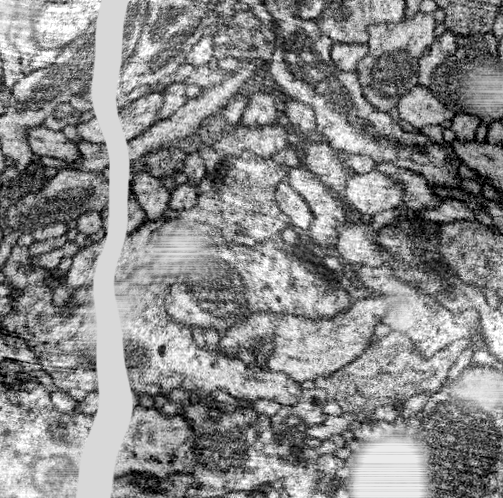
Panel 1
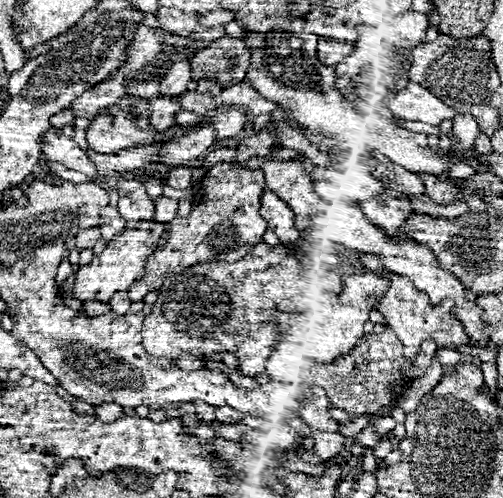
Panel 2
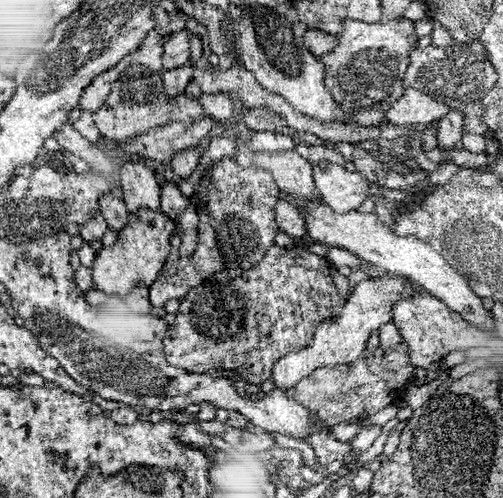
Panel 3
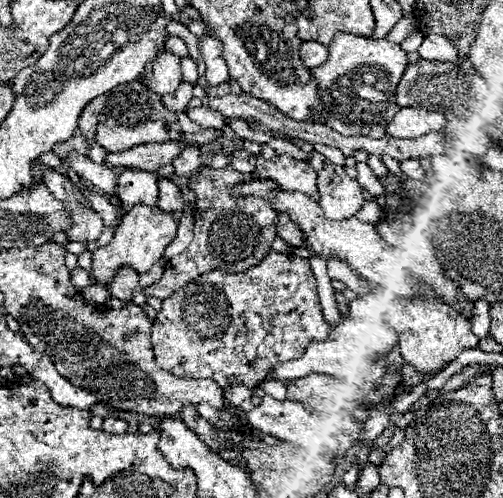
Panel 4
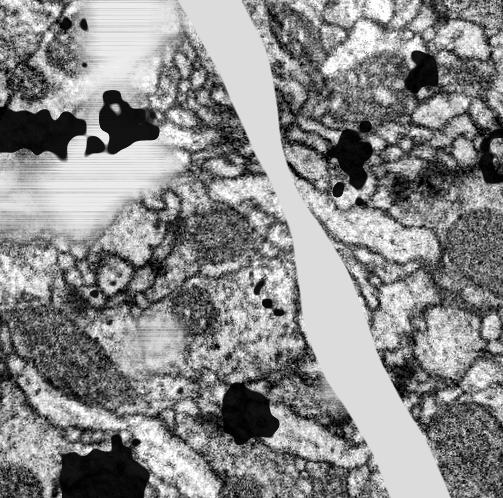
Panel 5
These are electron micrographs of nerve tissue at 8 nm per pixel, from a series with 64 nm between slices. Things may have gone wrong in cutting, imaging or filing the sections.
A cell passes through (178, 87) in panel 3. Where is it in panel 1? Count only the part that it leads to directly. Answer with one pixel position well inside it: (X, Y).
(177, 94)

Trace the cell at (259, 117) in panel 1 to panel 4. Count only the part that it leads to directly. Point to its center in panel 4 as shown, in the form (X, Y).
(204, 117)

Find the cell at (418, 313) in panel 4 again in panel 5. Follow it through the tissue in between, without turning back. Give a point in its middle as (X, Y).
(453, 340)

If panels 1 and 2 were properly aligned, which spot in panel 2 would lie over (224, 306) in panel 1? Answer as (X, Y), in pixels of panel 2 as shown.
(204, 323)

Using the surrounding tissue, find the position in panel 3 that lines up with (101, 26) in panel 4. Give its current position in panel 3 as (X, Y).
(108, 4)

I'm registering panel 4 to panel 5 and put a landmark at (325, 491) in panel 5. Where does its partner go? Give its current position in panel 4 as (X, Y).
(350, 473)

